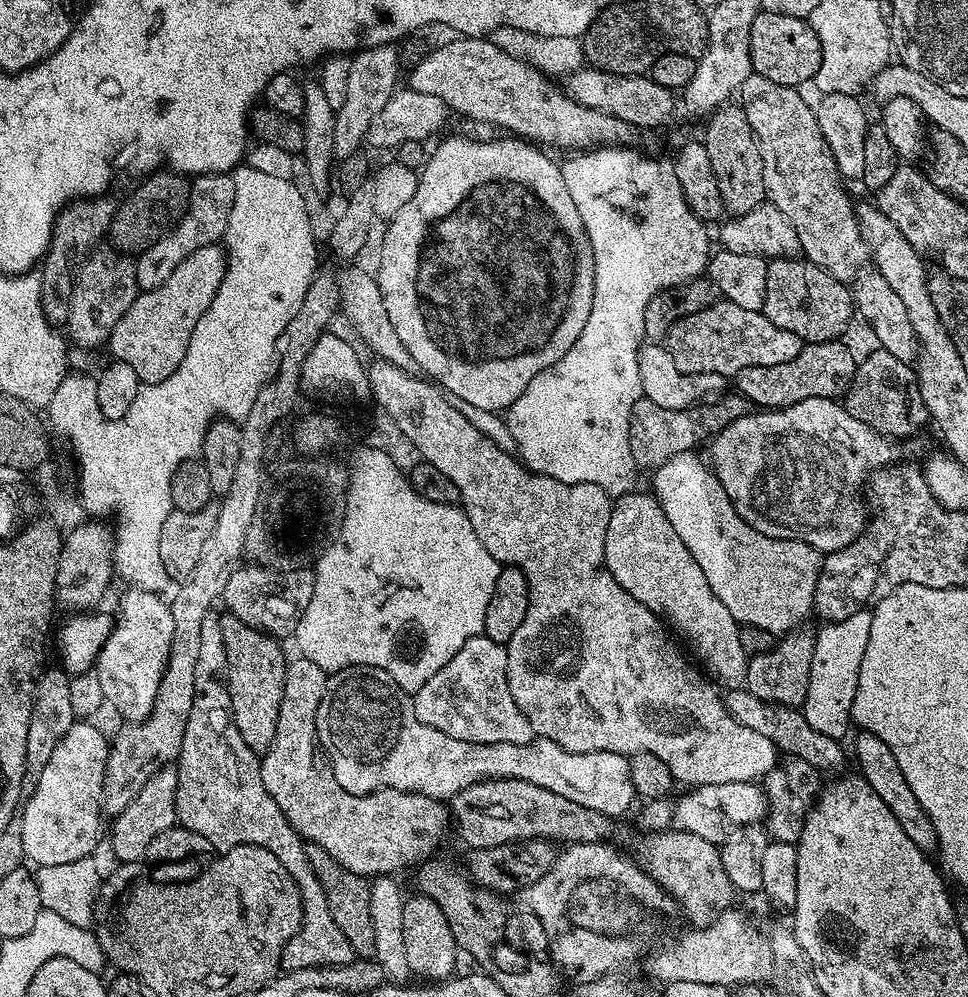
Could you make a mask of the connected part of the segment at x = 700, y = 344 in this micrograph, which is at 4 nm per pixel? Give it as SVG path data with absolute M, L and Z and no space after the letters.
M723 298L680 317L668 331L666 347L678 370L689 375L720 374L735 377L746 366L776 366L798 354L802 341L790 330L782 330L764 316L763 311L745 310Z

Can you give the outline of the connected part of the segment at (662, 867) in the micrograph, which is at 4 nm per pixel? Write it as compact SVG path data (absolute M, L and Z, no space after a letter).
M656 830L645 840L636 844L634 859L640 868L653 882L662 889L669 897L680 900L684 912L689 916L691 923L696 926L713 924L723 912L733 907L732 899L738 896L735 888L732 887L730 878L726 878L726 869L722 867L722 858L717 845L706 842L706 838L698 838L698 834L690 834L679 830Z

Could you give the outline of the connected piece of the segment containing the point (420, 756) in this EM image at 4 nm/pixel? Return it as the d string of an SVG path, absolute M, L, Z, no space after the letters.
M351 664L328 676L322 702L318 702L316 738L338 786L355 796L367 796L380 788L393 788L447 801L483 780L525 780L534 782L534 786L542 786L542 790L554 790L554 794L562 794L562 798L570 798L570 802L598 810L598 814L609 818L622 815L636 796L626 756L613 752L567 752L562 746L539 738L529 744L467 744L458 738L450 738L450 734L422 723L418 714L414 714L412 696L404 692L386 670L374 666Z

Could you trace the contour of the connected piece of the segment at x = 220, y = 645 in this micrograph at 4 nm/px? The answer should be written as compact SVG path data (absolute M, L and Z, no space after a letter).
M209 614L202 622L198 663L194 665L194 706L190 706L190 722L186 722L186 738L182 738L180 758L175 765L178 786L176 787L176 818L183 827L194 830L194 834L202 834L206 838L209 849L223 854L239 844L262 846L286 866L286 874L294 878L302 898L302 922L300 928L290 938L290 942L282 950L280 967L284 972L306 970L307 968L337 968L350 964L354 953L350 942L338 930L334 918L330 914L330 905L326 902L326 894L322 894L322 886L306 858L305 841L290 826L290 822L278 810L278 804L266 790L260 777L260 760L242 742L242 734L238 734L238 726L234 726L230 694L228 693L228 659L226 645L222 642L222 626L220 616Z

